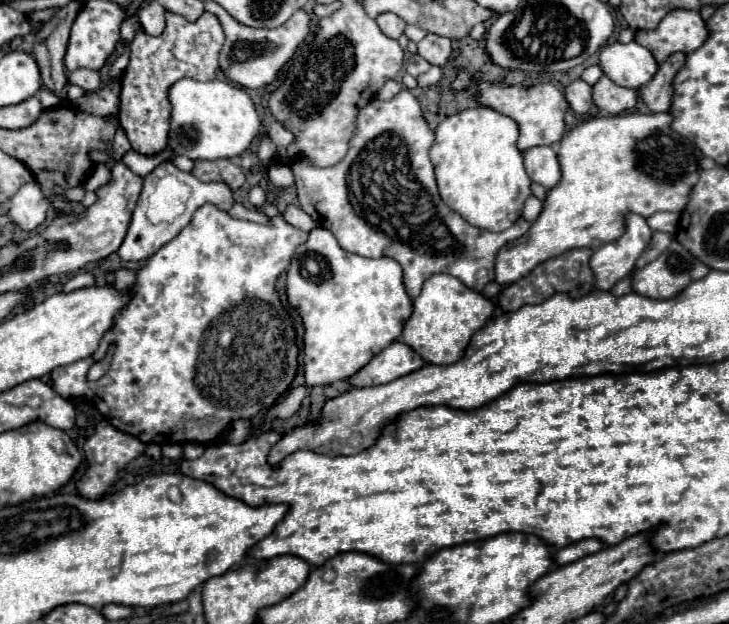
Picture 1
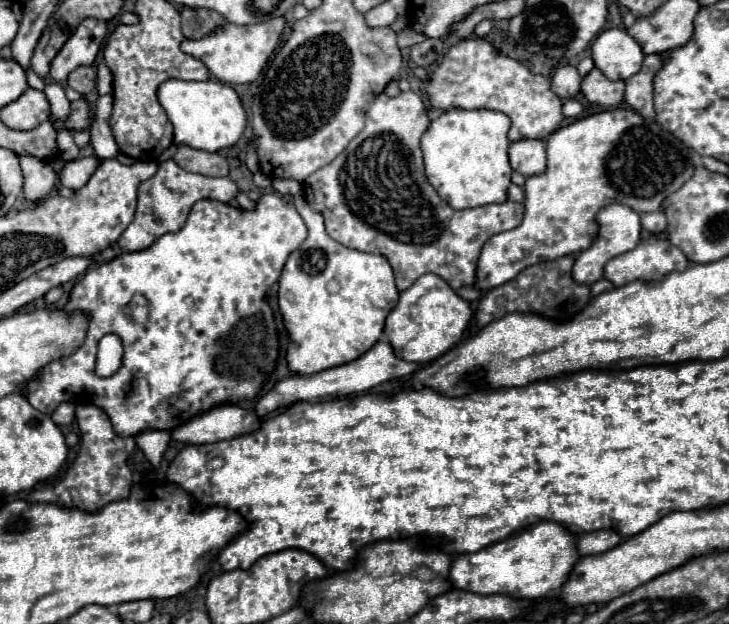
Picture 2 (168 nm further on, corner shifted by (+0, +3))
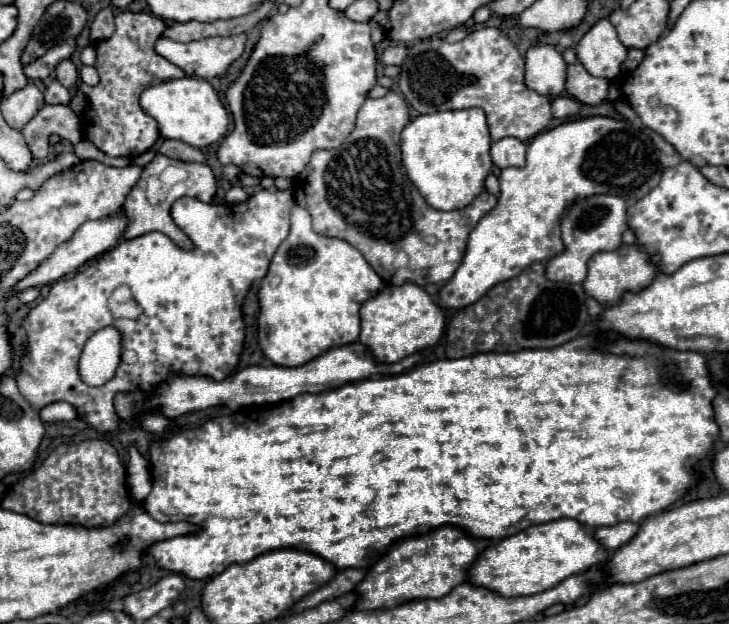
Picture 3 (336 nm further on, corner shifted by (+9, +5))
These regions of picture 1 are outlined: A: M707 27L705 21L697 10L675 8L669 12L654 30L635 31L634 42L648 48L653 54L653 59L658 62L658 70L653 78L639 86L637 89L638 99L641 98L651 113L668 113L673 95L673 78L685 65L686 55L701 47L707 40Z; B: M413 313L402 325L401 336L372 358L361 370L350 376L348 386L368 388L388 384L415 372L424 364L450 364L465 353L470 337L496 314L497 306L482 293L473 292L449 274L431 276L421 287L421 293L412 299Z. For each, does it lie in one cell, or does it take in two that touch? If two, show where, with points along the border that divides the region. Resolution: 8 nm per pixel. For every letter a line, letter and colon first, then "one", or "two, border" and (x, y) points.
A: two, border (686, 54), (677, 51), (658, 63)
B: two, border (398, 341), (406, 343), (426, 363)

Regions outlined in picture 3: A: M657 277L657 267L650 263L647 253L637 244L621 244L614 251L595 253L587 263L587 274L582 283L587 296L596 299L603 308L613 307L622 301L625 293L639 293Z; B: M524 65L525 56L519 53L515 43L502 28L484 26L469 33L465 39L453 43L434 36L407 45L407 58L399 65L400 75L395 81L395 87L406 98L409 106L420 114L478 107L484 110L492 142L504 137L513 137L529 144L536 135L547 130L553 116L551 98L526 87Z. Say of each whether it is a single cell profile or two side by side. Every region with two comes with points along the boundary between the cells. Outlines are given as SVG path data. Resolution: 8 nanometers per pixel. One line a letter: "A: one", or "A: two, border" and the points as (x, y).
A: one
B: one

